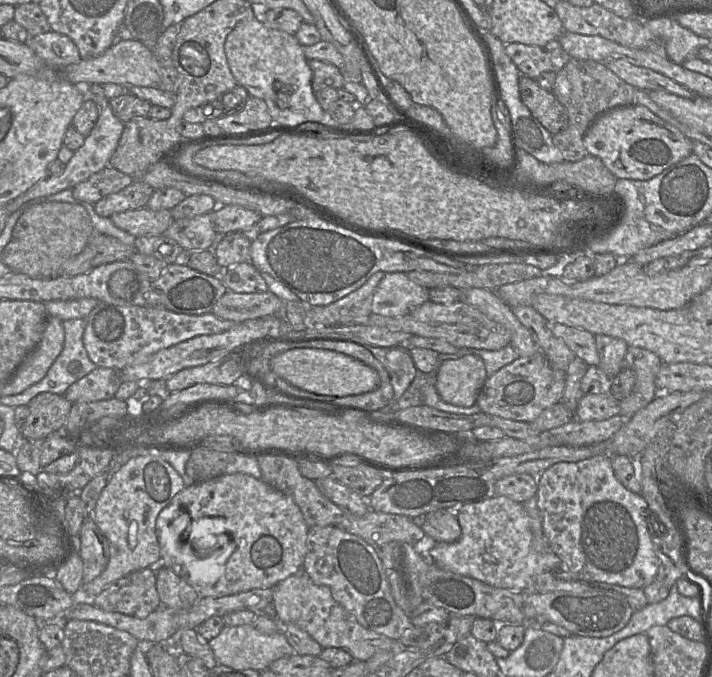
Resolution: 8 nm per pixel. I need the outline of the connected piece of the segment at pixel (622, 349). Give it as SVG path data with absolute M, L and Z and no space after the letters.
M602 334L595 335L595 341L600 359L598 367L612 379L625 367L628 345L622 339Z

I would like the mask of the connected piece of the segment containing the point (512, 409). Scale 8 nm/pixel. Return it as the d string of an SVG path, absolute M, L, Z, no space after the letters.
M543 353L519 357L487 378L475 404L484 413L531 423L545 409L562 401L565 379L566 373L553 368Z

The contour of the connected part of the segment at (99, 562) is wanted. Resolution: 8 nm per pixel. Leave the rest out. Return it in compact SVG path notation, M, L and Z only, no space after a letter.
M88 516L83 521L76 541L83 561L83 583L89 583L102 574L108 565L108 542L93 519Z

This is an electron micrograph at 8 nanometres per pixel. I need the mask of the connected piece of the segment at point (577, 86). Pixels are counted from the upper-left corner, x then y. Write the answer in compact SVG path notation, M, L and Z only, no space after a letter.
M571 59L556 74L551 92L565 107L568 124L565 129L553 135L553 143L560 150L564 160L578 161L588 155L583 137L589 125L600 114L614 108L638 105L634 103L636 88L619 78L604 63L593 60Z

